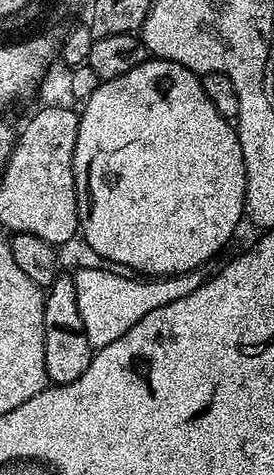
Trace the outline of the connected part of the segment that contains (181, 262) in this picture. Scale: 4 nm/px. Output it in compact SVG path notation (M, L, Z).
M147 58L142 64L135 66L135 70L127 70L127 74L119 74L119 78L101 81L95 94L91 94L91 98L83 101L82 108L85 109L80 109L79 112L79 134L75 138L73 159L80 239L85 239L86 246L95 255L105 259L102 261L125 270L132 270L145 278L164 278L179 276L182 272L198 271L202 267L200 264L207 263L232 238L233 231L240 226L241 220L243 224L245 216L245 163L237 129L230 120L223 118L223 114L219 114L219 110L215 110L211 98L207 98L203 90L201 76L170 60Z

